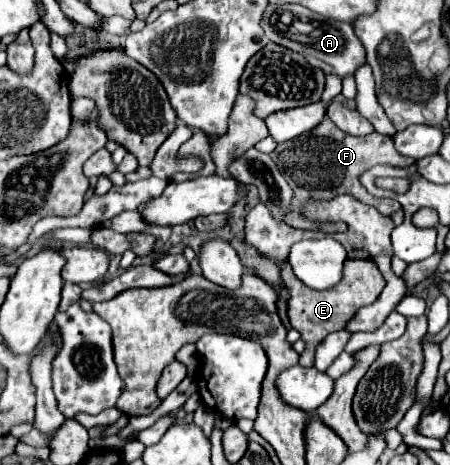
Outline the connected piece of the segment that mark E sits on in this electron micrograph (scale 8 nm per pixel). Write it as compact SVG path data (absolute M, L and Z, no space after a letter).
M347 260L343 282L339 282L339 286L333 286L331 290L311 290L309 286L303 286L303 282L299 282L299 278L295 278L291 274L289 264L283 266L283 270L281 270L281 282L285 284L285 288L289 292L289 300L287 300L289 322L295 330L299 330L301 338L307 344L299 358L301 366L313 366L313 354L315 354L315 348L319 346L319 342L327 334L343 330L347 326L347 322L351 318L355 318L357 310L373 304L379 298L381 290L385 288L385 280L379 274L379 268L373 260Z

